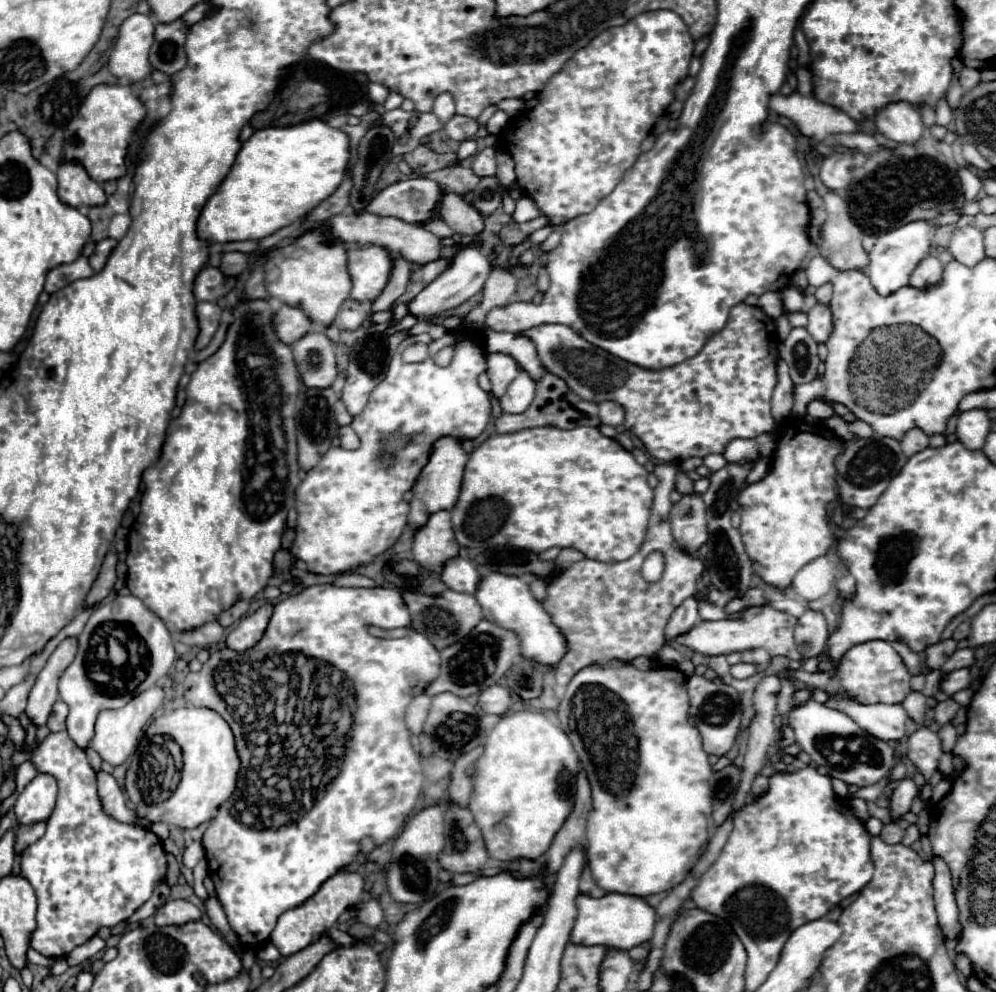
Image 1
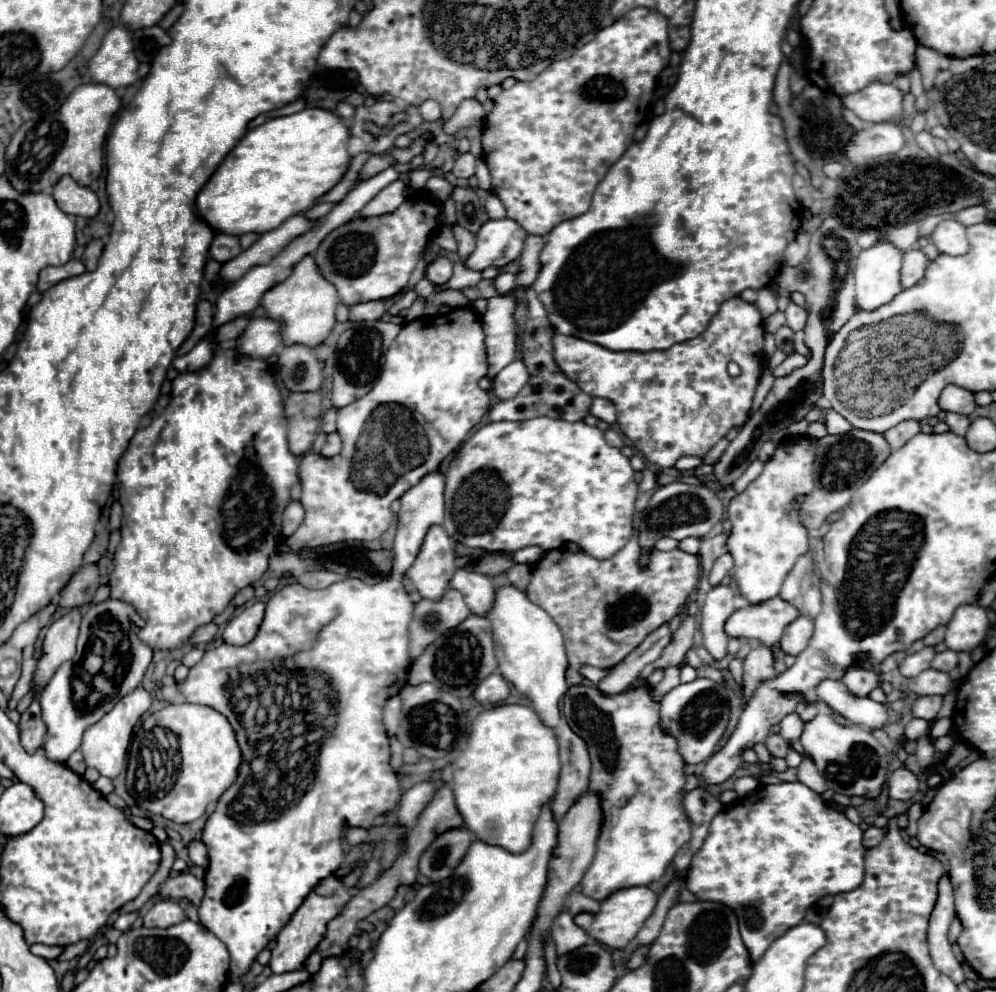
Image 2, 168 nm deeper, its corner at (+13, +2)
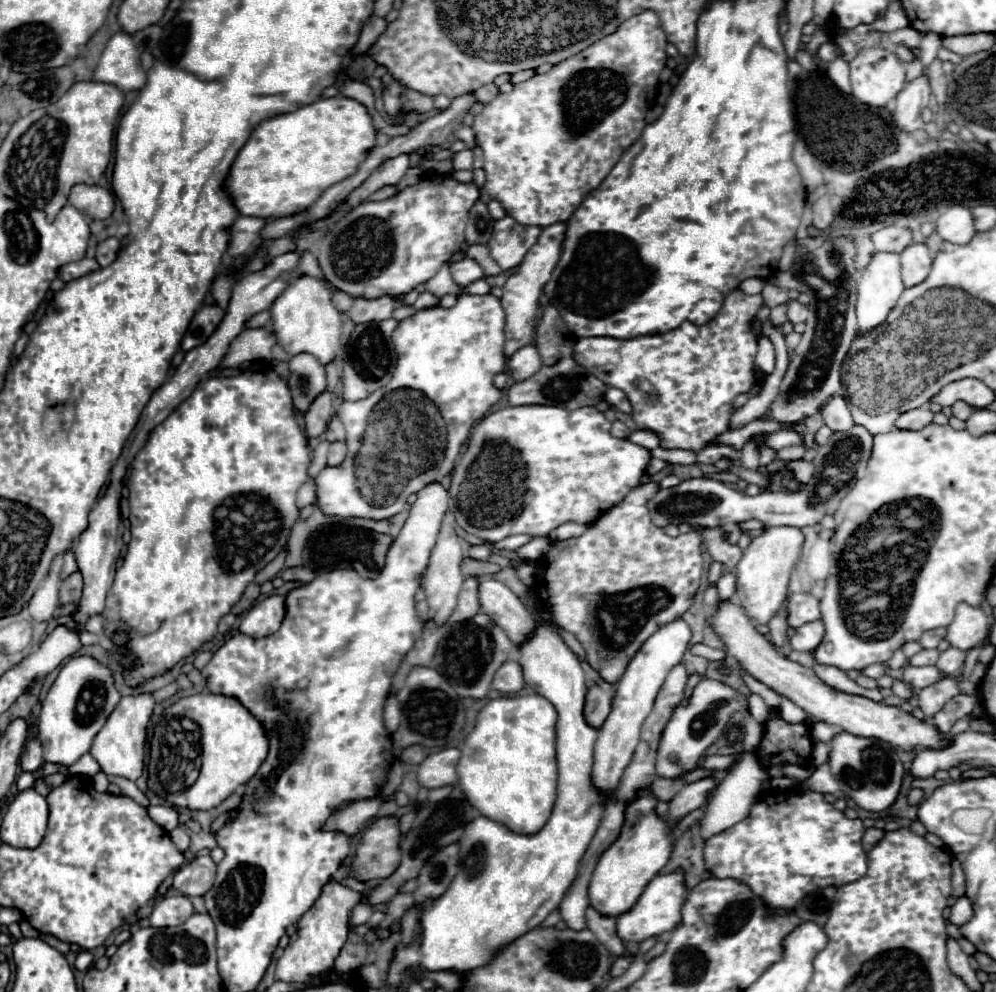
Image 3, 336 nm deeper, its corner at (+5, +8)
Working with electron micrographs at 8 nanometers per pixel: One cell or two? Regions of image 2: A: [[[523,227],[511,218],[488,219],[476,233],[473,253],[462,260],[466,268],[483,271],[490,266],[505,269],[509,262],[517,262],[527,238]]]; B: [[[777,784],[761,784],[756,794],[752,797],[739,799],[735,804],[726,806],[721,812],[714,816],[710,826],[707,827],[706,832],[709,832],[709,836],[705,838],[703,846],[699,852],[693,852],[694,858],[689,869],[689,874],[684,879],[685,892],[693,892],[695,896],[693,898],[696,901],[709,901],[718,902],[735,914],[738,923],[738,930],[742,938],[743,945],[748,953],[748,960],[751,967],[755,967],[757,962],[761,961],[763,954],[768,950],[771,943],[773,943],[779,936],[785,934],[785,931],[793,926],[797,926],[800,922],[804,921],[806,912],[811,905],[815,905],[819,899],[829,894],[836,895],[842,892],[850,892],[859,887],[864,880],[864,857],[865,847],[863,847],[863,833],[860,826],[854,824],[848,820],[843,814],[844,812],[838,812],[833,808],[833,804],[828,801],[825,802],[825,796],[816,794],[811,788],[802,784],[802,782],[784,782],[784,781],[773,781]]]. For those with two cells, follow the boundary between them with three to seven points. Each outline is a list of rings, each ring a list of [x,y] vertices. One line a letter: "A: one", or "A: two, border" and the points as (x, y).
A: one
B: one

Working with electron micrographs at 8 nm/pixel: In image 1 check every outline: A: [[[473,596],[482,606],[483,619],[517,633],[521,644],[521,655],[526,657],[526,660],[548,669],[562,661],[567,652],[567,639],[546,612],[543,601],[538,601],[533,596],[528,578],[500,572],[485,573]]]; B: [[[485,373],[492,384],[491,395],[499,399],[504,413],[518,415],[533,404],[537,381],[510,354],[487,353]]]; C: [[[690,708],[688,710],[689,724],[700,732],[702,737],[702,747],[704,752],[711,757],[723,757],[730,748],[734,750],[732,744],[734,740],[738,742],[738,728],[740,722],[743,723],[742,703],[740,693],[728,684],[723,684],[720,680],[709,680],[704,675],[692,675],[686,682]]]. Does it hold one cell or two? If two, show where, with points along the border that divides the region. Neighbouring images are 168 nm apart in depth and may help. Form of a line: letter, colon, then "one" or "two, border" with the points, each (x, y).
A: one
B: two, border (520, 368), (507, 385), (503, 394), (498, 398)
C: one

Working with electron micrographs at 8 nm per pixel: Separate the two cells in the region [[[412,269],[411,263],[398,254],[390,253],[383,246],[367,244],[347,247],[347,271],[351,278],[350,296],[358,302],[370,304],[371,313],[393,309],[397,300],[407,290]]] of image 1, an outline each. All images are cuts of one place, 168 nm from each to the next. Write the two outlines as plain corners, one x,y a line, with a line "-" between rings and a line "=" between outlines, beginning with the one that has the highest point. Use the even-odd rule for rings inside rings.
376,244
347,247
347,271
351,278
350,296
370,304
382,294
393,269
391,253
=
391,253
391,257
393,269
390,279
384,287
382,294
370,303
371,313
393,309
397,300
404,295
407,290
413,267
411,263
408,263
408,261
398,256
398,254

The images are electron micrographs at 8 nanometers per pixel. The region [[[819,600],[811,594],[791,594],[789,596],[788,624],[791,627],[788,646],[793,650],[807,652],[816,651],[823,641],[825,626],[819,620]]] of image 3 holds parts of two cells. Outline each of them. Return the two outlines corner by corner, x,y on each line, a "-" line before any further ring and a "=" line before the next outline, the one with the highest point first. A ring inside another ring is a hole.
791,594
789,596
788,624
791,630
821,618
819,600
811,594
=
821,620
809,622
791,630
788,646
791,644
793,650
807,652
807,655
810,655
813,651
816,651
817,646
821,644
824,634
825,626
823,626

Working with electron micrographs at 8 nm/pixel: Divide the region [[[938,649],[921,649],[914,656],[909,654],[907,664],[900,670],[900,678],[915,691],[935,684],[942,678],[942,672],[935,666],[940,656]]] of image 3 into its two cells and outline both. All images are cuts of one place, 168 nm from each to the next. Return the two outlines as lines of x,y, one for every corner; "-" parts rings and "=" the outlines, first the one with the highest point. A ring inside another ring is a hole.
940,648
938,649
921,649
914,656
909,654
907,664
910,666
933,666
937,663
940,656
=
906,664
900,670
901,673
903,673
900,675
902,681
915,691
935,684
942,678
942,672
938,671
935,665
916,667

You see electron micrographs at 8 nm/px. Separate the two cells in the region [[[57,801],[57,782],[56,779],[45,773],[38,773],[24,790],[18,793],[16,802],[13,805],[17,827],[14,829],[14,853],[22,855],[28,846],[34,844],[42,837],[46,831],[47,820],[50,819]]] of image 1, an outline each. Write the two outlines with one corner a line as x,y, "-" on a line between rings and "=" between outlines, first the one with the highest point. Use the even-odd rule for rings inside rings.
38,773
24,790
18,793
13,805
17,825
47,823
57,801
56,779
45,773
=
46,823
17,825
14,837
14,853
22,855
28,846
34,844
46,831

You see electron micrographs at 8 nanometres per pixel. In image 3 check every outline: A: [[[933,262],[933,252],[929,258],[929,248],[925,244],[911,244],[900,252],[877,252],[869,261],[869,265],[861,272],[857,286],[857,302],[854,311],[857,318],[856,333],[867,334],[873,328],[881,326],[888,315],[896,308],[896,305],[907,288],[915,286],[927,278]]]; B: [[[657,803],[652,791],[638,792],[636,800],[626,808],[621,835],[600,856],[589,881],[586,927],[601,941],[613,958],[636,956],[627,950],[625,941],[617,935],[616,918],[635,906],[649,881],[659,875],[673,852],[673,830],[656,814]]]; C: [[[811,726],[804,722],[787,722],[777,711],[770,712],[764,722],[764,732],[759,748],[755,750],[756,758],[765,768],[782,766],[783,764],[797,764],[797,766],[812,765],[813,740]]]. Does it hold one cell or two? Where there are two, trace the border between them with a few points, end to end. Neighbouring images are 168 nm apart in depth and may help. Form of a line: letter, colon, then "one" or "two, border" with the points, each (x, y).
A: two, border (900, 254), (900, 277), (905, 288)
B: two, border (589, 905), (602, 915), (615, 918)
C: one

